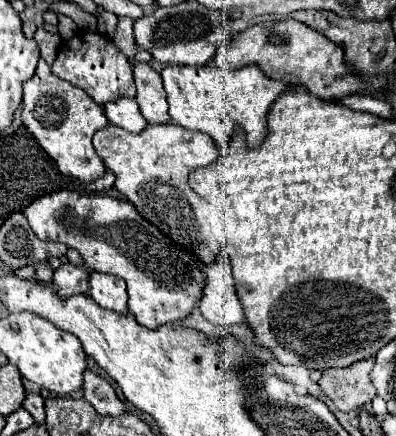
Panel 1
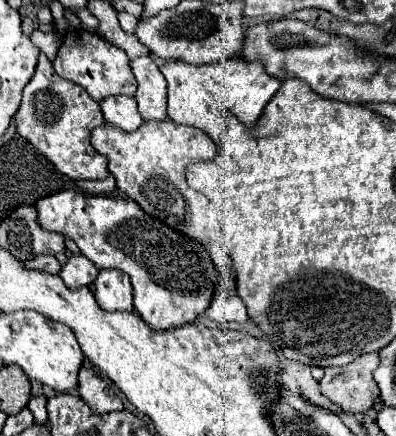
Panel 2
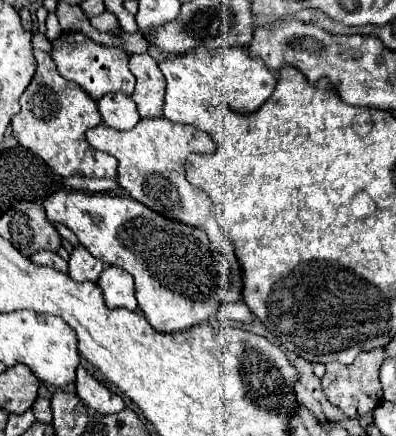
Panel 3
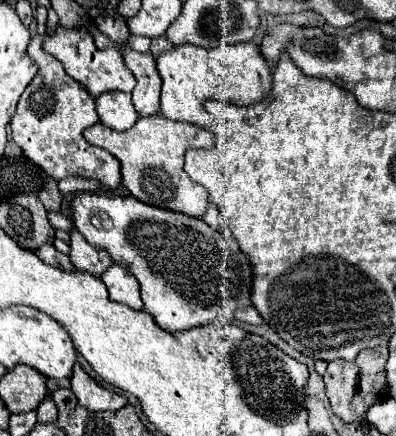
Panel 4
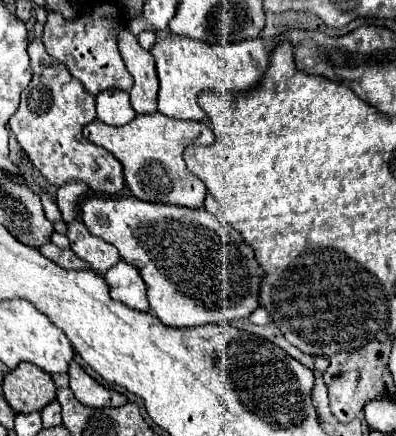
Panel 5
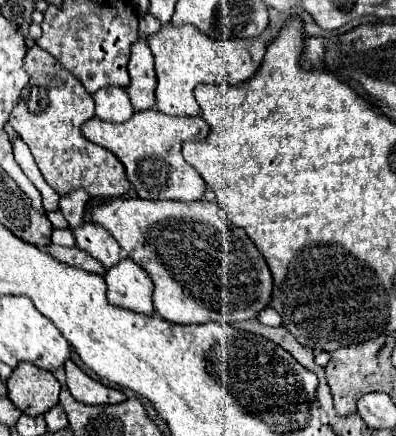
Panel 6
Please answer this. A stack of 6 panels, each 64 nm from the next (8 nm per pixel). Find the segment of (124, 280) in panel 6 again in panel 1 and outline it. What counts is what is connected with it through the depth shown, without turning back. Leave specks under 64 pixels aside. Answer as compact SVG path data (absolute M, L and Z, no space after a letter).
M92 272L90 278L90 288L88 296L104 310L114 310L118 314L126 314L128 306L128 294L124 292L124 280L116 280L114 276L104 276L100 272Z

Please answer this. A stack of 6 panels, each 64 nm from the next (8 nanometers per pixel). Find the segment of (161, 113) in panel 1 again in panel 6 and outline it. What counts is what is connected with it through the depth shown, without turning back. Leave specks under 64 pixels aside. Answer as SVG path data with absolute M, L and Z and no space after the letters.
M136 40L130 46L130 60L128 60L128 72L130 72L130 100L136 112L154 108L154 90L156 90L156 74L154 74L154 60L148 44L144 40Z

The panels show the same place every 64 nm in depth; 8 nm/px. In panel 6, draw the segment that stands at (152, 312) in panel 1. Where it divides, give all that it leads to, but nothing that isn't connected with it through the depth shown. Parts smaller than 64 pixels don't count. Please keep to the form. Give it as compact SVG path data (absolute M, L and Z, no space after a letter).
M114 198L90 208L92 222L116 238L130 260L146 270L154 284L154 310L172 324L244 322L268 306L272 274L246 232L230 230L218 204Z

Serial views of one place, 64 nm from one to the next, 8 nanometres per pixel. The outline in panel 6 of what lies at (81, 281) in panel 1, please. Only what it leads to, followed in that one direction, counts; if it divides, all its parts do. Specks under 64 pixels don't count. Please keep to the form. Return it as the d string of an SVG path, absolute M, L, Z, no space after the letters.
M84 222L82 226L72 228L72 234L76 238L76 248L96 258L106 270L120 262L120 246L102 228L96 228L94 224Z

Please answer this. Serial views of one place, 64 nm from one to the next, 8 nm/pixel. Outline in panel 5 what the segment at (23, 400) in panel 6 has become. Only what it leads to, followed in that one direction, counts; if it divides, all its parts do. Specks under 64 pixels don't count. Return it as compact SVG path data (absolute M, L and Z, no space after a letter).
M20 362L12 372L4 376L2 394L14 412L40 412L56 398L56 386L44 370L34 364Z

